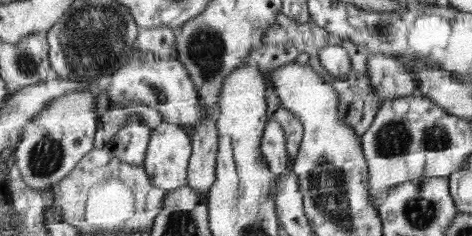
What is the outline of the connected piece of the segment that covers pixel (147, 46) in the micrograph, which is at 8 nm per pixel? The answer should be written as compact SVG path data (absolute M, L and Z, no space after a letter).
M166 25L161 27L152 27L152 29L141 28L136 41L135 49L142 52L150 52L166 58L176 55L177 47L177 30L170 29Z

